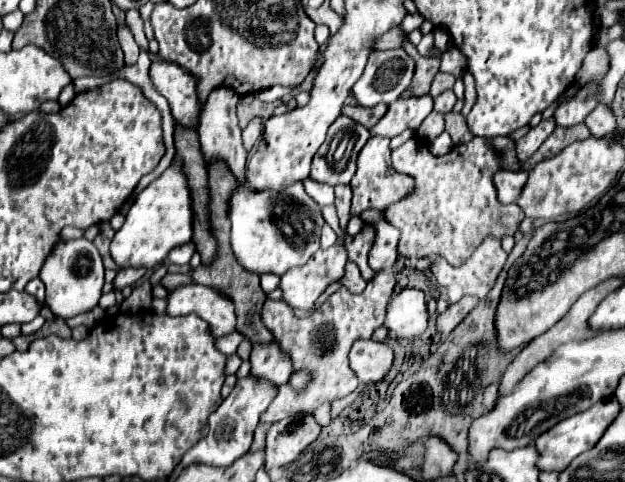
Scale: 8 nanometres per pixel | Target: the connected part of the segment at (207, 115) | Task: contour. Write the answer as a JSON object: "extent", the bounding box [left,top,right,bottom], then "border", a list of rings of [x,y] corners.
{"extent":[199,88,247,182],"border":[[[217,88],[209,94],[207,102],[201,106],[199,112],[199,140],[201,140],[201,150],[205,156],[205,162],[211,162],[213,158],[223,158],[229,168],[233,168],[233,174],[241,182],[245,178],[245,162],[247,162],[247,150],[243,148],[243,138],[241,138],[241,128],[237,120],[237,102],[239,96],[231,88]]]}

